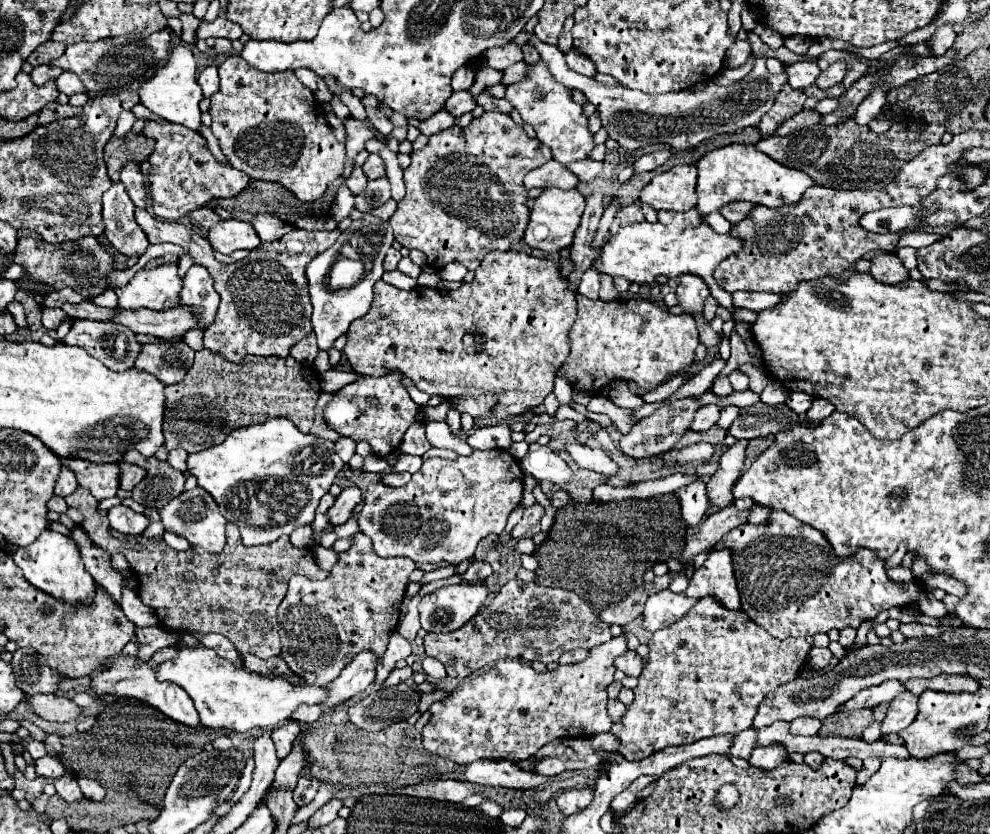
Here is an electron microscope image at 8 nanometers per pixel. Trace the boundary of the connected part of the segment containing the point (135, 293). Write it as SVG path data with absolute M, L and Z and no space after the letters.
M161 264L151 270L139 270L127 286L117 288L119 308L125 310L167 310L179 306L183 280L177 274L177 264Z

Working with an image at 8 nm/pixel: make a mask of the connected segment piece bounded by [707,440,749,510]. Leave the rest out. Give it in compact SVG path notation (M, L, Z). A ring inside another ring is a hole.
M737 440L733 446L729 446L721 458L719 468L707 482L707 498L711 506L717 506L719 510L733 506L733 486L741 476L741 468L745 464L745 450L749 440Z

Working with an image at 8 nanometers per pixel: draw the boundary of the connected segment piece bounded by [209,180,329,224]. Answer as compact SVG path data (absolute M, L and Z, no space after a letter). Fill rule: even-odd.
M251 180L249 186L237 194L235 198L225 198L225 200L213 200L209 202L209 206L223 206L225 210L229 210L235 218L251 222L257 214L273 214L279 216L283 222L293 224L297 218L305 218L305 216L313 216L313 218L327 218L329 214L329 200L321 198L317 202L301 202L297 196L293 196L293 192L285 190L281 184L277 182L265 182L265 180Z

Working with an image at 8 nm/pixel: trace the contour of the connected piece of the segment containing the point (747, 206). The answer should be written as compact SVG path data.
M739 201L727 204L725 208L721 208L721 214L731 222L731 224L739 224L741 220L745 220L749 216L749 212L753 210L755 204L747 201Z

